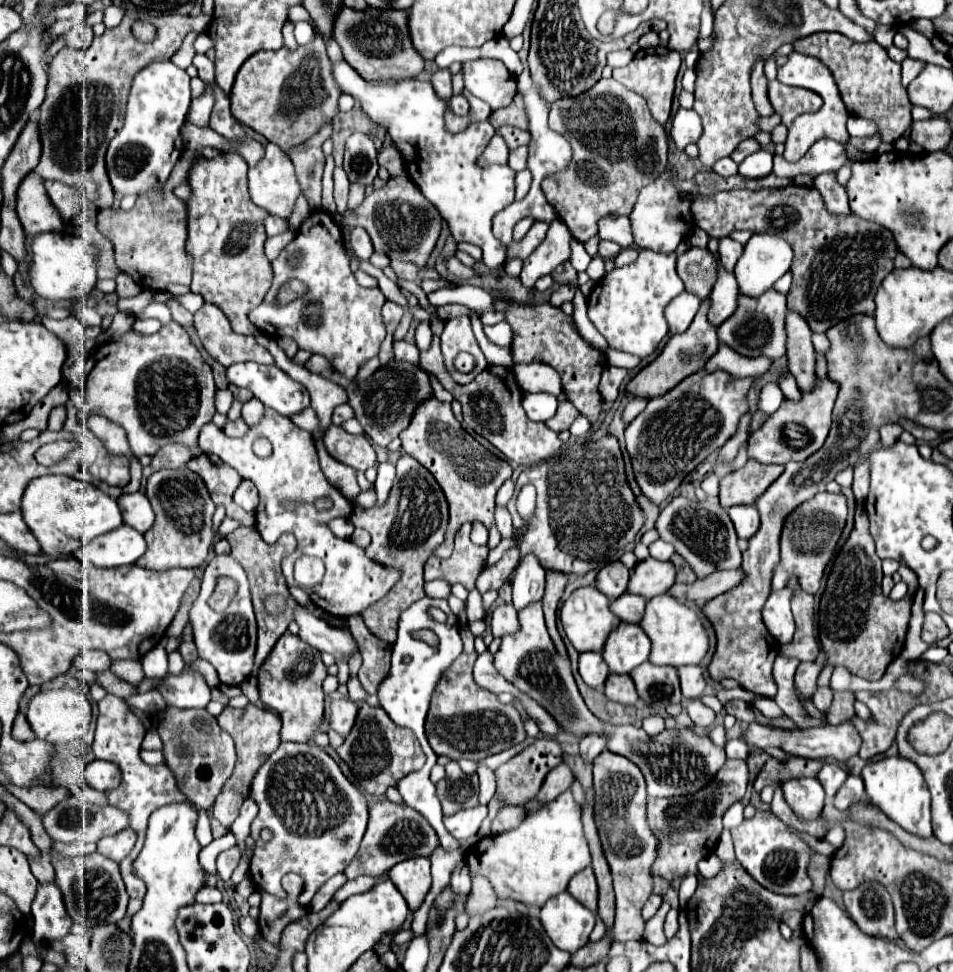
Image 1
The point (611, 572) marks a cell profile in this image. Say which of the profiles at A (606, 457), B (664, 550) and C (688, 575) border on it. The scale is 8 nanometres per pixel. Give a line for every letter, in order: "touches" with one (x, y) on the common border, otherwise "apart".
A: touches (607, 563)
B: apart
C: apart

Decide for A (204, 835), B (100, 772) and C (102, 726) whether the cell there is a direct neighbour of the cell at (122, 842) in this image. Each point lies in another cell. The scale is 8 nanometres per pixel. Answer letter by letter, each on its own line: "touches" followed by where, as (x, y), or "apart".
A: apart
B: apart
C: touches (134, 844)

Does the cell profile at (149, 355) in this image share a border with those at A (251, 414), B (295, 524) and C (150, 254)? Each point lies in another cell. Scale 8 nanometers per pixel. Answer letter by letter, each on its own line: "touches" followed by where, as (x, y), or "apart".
A: apart
B: touches (198, 437)
C: apart

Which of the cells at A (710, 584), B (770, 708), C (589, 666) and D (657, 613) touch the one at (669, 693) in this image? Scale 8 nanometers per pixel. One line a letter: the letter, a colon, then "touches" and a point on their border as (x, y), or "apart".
A: apart
B: apart
C: apart
D: touches (661, 665)

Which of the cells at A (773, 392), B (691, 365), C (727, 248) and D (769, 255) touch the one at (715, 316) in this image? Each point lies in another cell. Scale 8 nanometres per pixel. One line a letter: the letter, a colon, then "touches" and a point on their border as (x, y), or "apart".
A: apart
B: touches (707, 313)
C: touches (724, 266)
D: touches (737, 282)

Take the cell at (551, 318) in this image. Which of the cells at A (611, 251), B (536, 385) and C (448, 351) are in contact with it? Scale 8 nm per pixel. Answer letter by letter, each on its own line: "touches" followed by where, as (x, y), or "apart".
A: apart
B: touches (545, 364)
C: apart

